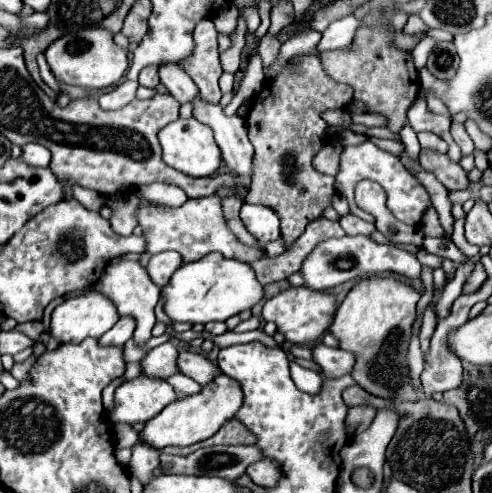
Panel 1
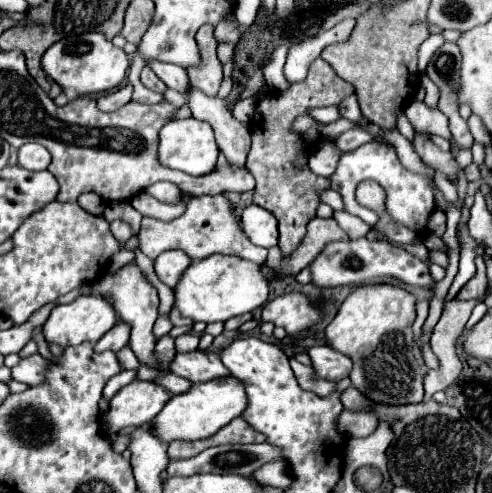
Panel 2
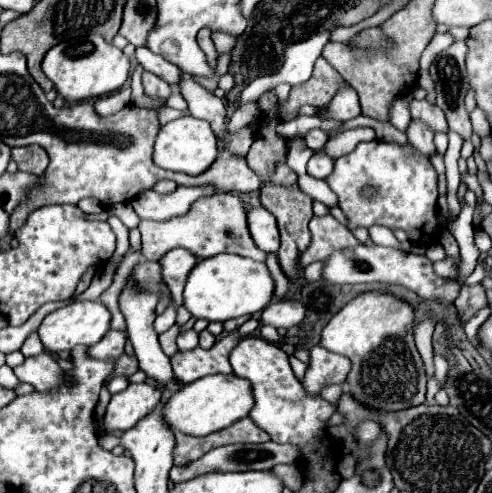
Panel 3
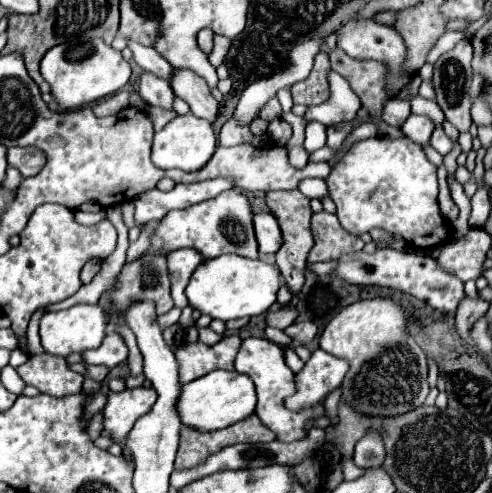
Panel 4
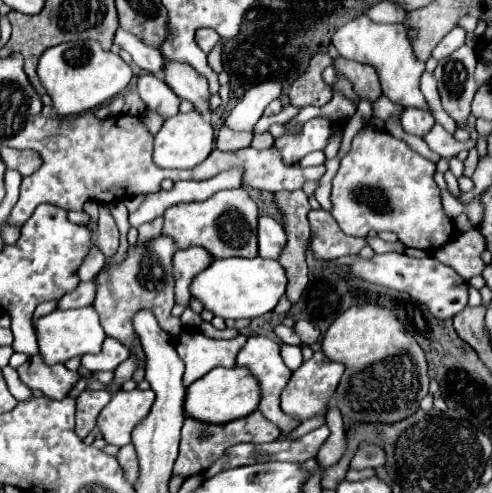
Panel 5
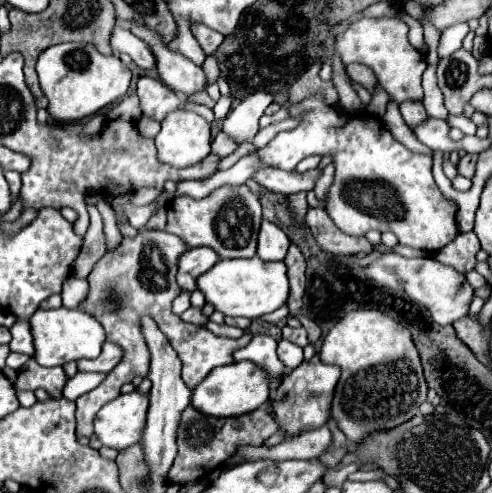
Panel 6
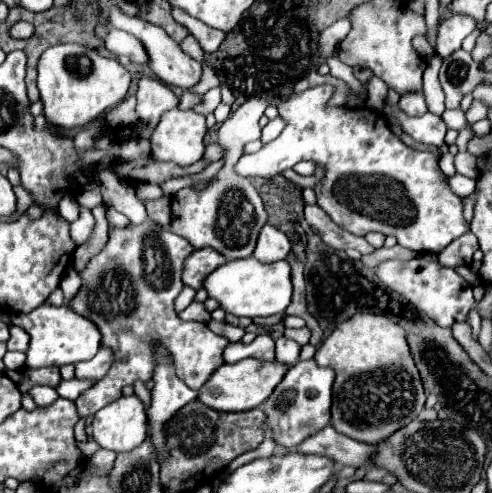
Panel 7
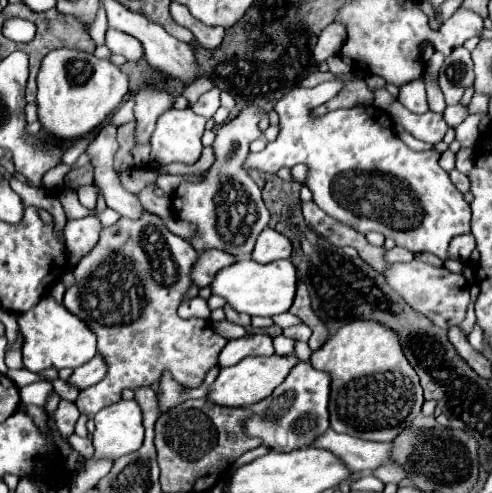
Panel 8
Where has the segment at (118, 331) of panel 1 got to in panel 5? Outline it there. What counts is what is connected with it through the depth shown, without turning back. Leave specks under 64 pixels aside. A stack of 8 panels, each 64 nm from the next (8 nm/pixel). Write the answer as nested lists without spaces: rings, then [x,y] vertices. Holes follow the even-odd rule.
[[[106,338],[104,344],[102,344],[102,350],[98,354],[84,354],[82,356],[82,366],[88,368],[90,372],[114,370],[128,356],[130,356],[130,350],[124,344],[120,344],[114,338]]]

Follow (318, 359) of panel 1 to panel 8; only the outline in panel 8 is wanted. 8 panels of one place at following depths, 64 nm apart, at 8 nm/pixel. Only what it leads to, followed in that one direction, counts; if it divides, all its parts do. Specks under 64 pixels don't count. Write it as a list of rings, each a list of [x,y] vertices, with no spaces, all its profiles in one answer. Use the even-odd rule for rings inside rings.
[[[298,362],[286,380],[264,400],[254,404],[254,416],[246,420],[244,430],[250,436],[262,438],[262,444],[270,448],[280,448],[282,452],[292,452],[308,446],[316,436],[324,434],[330,426],[328,422],[328,402],[330,402],[330,378],[328,372],[312,368],[308,362]]]

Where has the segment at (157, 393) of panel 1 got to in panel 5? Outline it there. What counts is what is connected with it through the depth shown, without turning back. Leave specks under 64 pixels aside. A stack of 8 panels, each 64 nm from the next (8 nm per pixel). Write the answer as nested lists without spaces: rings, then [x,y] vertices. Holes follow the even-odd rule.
[[[118,390],[98,416],[98,430],[108,444],[130,444],[132,428],[150,412],[156,394],[152,390]]]

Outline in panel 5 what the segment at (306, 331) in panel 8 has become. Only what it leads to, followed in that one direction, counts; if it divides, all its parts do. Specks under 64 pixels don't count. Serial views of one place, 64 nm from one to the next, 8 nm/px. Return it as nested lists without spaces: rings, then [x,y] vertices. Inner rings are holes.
[[[276,326],[274,328],[274,334],[280,338],[280,342],[284,342],[284,344],[302,344],[300,342],[300,338],[296,338],[294,334],[292,334],[292,328],[286,328],[286,326]]]

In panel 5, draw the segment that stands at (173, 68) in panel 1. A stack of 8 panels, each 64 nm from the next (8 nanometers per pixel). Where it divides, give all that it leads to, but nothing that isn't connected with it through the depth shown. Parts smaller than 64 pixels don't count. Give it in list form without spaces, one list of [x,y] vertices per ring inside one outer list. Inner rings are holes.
[[[118,28],[114,42],[124,48],[126,52],[132,54],[132,60],[136,66],[140,66],[142,70],[154,74],[154,76],[162,76],[164,72],[164,56],[160,54],[160,50],[146,46],[142,40],[138,40],[136,36],[124,32],[122,28]]]

